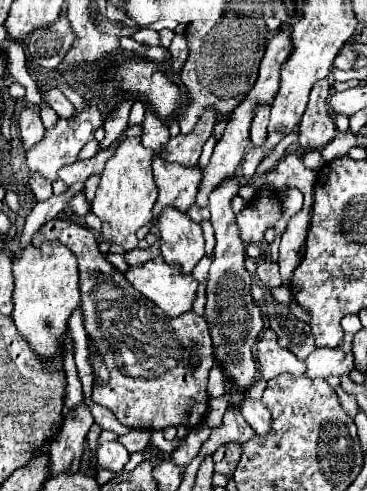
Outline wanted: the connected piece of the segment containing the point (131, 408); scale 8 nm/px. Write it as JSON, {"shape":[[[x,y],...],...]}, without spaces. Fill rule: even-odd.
{"shape":[[[53,218],[33,236],[37,248],[43,242],[67,246],[79,262],[85,330],[89,340],[95,340],[95,348],[99,348],[99,356],[103,356],[103,364],[109,370],[109,380],[93,386],[93,402],[109,408],[129,428],[165,430],[169,426],[201,426],[209,410],[207,376],[213,366],[207,322],[193,310],[169,318],[141,292],[135,292],[123,272],[99,252],[93,232],[81,224]],[[193,352],[197,358],[195,366],[191,364]]]}

